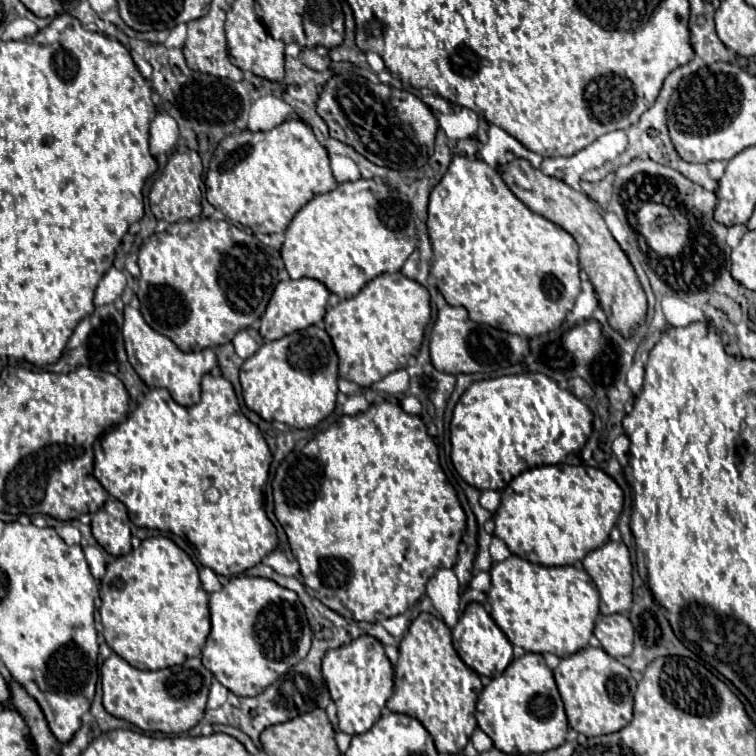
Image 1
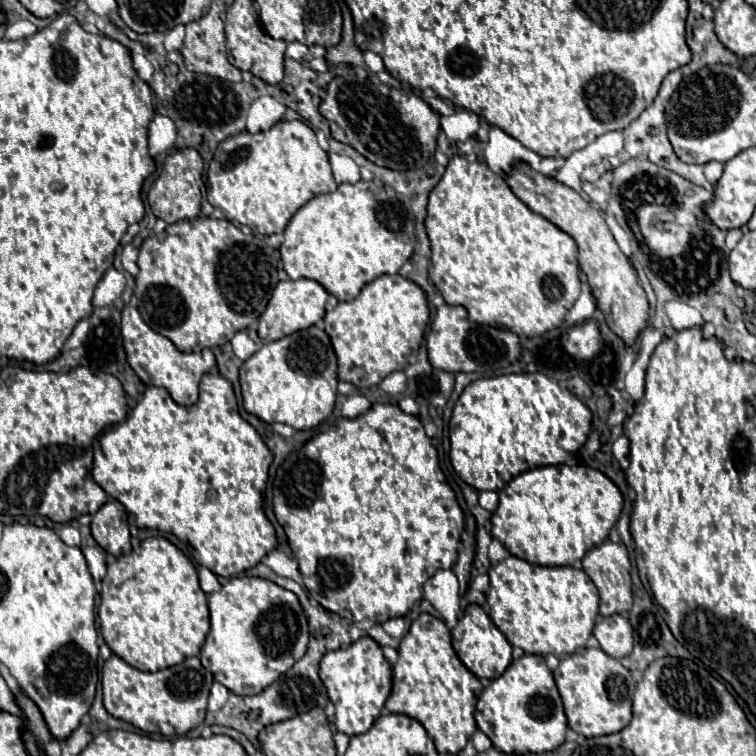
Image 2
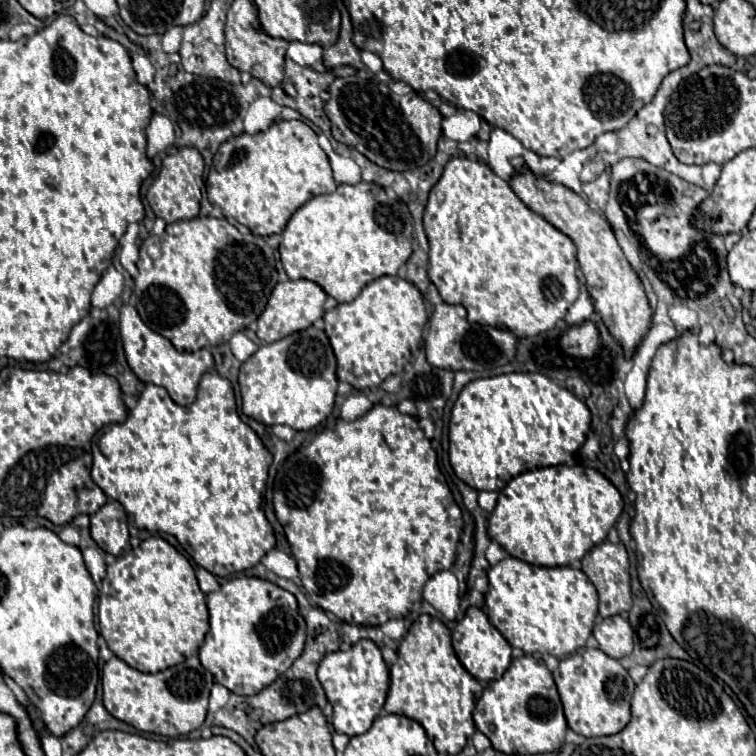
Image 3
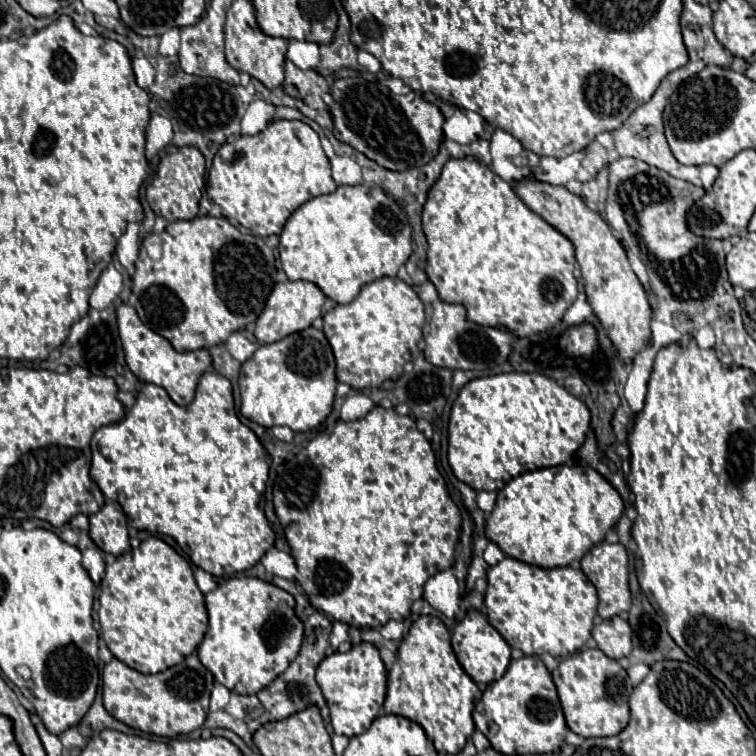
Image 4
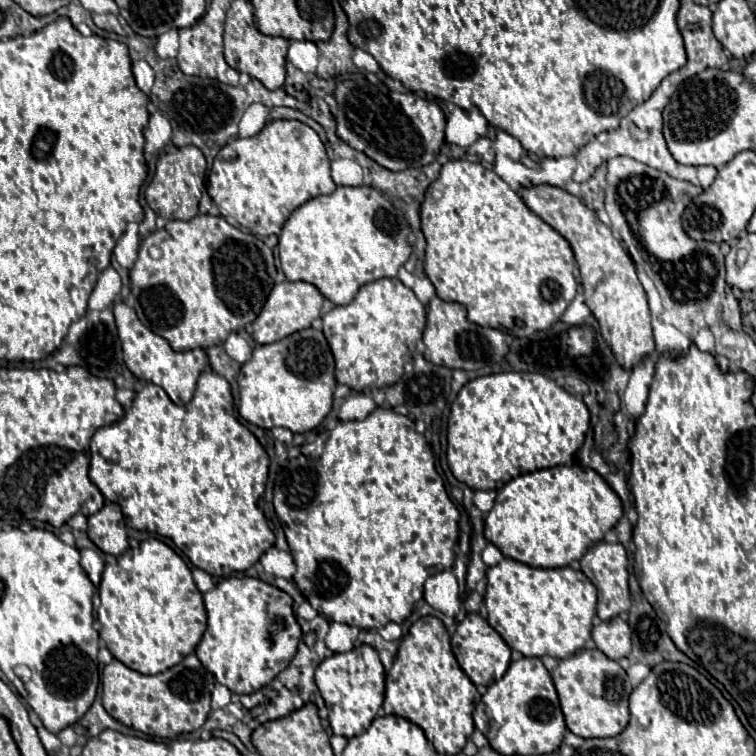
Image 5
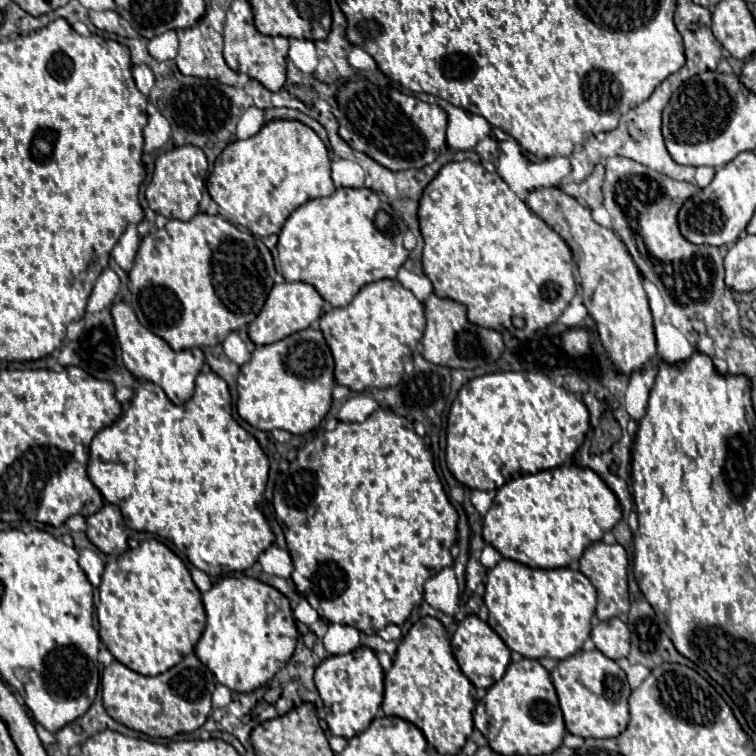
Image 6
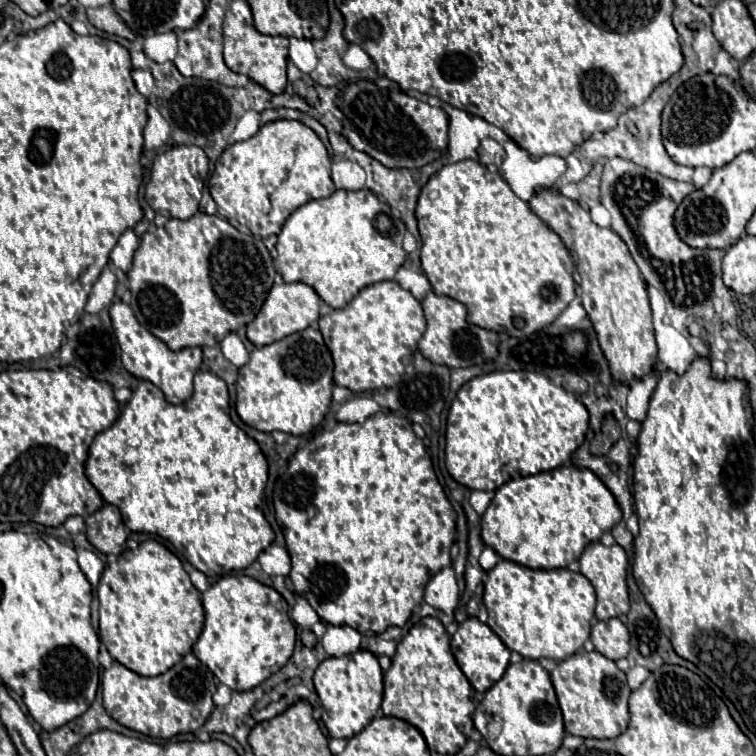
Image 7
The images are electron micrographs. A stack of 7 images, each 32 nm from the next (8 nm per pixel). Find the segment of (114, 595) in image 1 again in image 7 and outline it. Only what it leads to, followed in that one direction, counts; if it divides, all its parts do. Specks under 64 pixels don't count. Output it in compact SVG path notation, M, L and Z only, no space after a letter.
M146 540L138 546L138 550L126 550L122 556L110 560L98 584L98 600L100 600L100 640L108 648L108 652L140 676L158 676L168 668L178 664L198 640L204 628L204 608L200 600L200 592L190 582L188 572L184 570L178 556L174 556L164 544L156 540Z

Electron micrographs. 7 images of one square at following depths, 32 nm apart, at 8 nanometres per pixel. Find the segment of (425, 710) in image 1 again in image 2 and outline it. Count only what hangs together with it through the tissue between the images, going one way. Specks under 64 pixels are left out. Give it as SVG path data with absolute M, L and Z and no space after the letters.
M420 614L402 638L398 646L398 662L392 670L392 694L386 700L386 710L418 720L440 754L460 752L476 730L474 710L482 692L482 682L468 672L456 656L448 626L430 614Z

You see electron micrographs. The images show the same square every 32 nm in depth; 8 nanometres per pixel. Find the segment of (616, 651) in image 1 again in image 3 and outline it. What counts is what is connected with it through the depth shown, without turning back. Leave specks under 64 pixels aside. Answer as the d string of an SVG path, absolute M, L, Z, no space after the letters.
M622 616L604 618L594 626L594 638L600 644L600 650L610 658L624 658L632 652L632 628Z

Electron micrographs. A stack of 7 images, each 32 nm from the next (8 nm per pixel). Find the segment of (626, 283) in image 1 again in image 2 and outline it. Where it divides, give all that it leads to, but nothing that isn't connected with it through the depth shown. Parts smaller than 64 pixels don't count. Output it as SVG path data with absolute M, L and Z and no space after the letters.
M514 162L512 168L504 176L510 190L536 214L542 214L554 226L570 234L578 244L578 262L580 270L586 272L592 294L598 302L598 308L604 312L606 324L612 332L616 332L626 344L632 344L640 330L648 324L648 300L646 292L638 282L636 270L630 260L624 256L620 246L616 244L612 232L604 222L604 214L592 206L582 194L574 192L566 184L548 178L536 170L532 170L526 162Z

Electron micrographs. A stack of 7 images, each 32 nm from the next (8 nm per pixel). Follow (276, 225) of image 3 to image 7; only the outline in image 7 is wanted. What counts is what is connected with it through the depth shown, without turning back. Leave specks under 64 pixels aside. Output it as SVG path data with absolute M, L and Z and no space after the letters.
M298 120L268 122L252 138L230 144L216 162L214 174L208 180L208 188L210 186L212 186L212 198L218 204L224 218L236 220L238 224L246 226L254 236L260 234L262 238L278 234L284 220L302 204L316 198L326 198L336 190L330 178L330 156L326 146L322 144L322 140L316 136L314 130L310 130Z

